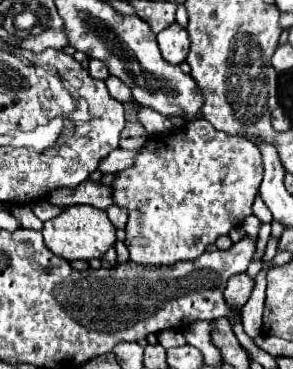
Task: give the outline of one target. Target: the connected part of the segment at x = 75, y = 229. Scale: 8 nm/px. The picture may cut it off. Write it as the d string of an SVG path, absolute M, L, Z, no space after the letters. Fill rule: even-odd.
M89 205L65 207L55 219L45 221L41 233L43 233L45 243L49 243L49 249L67 261L75 261L75 259L89 261L93 257L103 257L105 251L117 241L115 227L111 225L107 211L95 209Z

